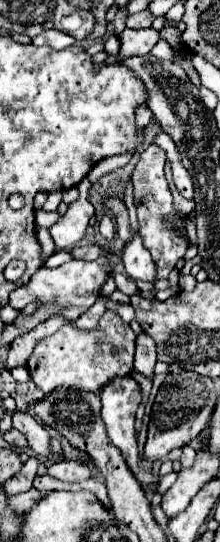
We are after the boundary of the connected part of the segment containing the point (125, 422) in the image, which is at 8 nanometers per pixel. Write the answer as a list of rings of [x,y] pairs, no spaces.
[[[127,376],[127,378],[115,378],[115,382],[107,384],[107,388],[101,390],[101,404],[103,404],[101,416],[103,416],[103,422],[105,422],[105,426],[107,426],[107,434],[109,434],[111,442],[121,450],[121,454],[123,454],[123,458],[127,460],[127,464],[129,464],[133,476],[139,480],[141,488],[143,488],[145,492],[149,492],[149,488],[155,488],[155,490],[157,490],[161,478],[155,478],[155,476],[153,476],[153,470],[143,470],[143,468],[139,468],[139,450],[137,450],[137,436],[135,436],[135,428],[133,428],[133,426],[135,426],[135,412],[137,412],[137,406],[141,404],[141,396],[143,396],[141,386],[139,386],[133,378],[129,378],[129,376]]]

